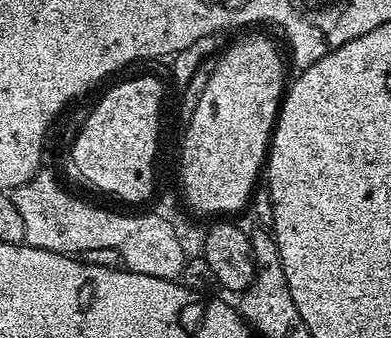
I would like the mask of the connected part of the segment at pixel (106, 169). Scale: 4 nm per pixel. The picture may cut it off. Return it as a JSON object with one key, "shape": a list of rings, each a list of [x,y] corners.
{"shape":[[[140,75],[110,88],[93,105],[88,120],[81,125],[72,143],[72,163],[90,186],[128,203],[140,203],[151,197],[152,186],[156,183],[156,142],[160,139],[160,102],[163,99],[163,85],[152,75]]]}

